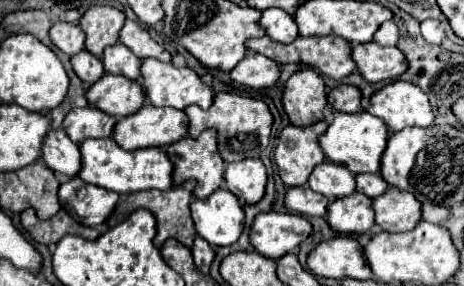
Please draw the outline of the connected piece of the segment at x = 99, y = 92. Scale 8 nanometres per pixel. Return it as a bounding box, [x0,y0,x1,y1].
[85,73,145,117]

